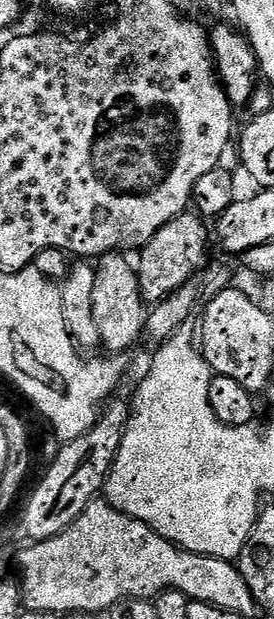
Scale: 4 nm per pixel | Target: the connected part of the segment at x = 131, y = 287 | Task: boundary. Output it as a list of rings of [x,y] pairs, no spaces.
[[[121,253],[104,254],[97,259],[94,271],[96,272],[96,289],[92,292],[92,313],[96,319],[96,332],[100,332],[101,349],[114,356],[125,355],[125,350],[137,338],[143,337],[146,329],[147,303],[142,297],[140,280],[137,269],[131,259]]]

